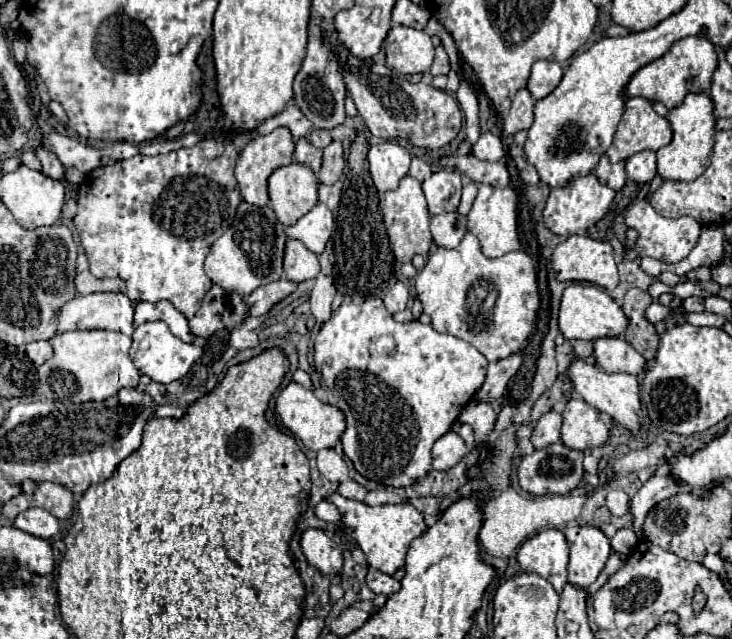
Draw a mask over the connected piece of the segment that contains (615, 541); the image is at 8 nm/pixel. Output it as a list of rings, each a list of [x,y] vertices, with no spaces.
[[[623,528],[611,538],[611,548],[619,554],[631,554],[639,542],[639,536],[633,532],[633,528]]]

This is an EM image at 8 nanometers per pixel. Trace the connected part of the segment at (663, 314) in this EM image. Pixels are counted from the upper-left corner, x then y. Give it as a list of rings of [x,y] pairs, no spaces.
[[[655,300],[655,302],[645,310],[645,318],[647,318],[651,324],[657,324],[657,322],[665,320],[669,314],[671,314],[671,308],[661,306],[657,300]]]

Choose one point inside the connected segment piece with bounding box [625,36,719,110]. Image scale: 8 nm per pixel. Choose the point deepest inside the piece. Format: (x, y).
(688, 67)

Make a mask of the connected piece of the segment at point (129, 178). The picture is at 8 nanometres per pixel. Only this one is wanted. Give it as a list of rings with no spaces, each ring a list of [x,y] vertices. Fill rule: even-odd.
[[[209,136],[193,148],[181,148],[159,156],[137,154],[129,160],[119,160],[89,172],[79,186],[73,222],[89,258],[91,274],[97,278],[119,276],[127,282],[127,296],[131,300],[169,300],[181,314],[193,318],[213,284],[203,270],[203,260],[211,244],[231,226],[241,202],[239,186],[233,176],[237,156],[239,152],[233,142]]]

